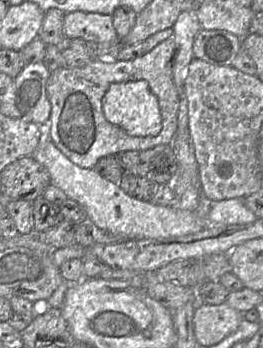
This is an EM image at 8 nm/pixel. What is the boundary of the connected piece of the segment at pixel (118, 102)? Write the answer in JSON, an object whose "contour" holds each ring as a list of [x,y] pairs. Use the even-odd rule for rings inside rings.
{"contour":[[[144,80],[112,83],[102,99],[105,118],[133,136],[156,136],[162,119],[156,96]]]}

